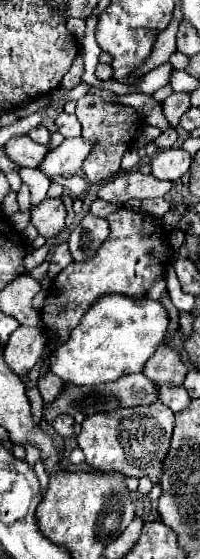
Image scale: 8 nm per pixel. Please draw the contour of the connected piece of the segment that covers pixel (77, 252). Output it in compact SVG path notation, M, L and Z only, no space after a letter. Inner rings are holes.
M86 214L68 238L72 258L76 262L90 260L108 236L110 236L110 228L108 228L106 218Z

